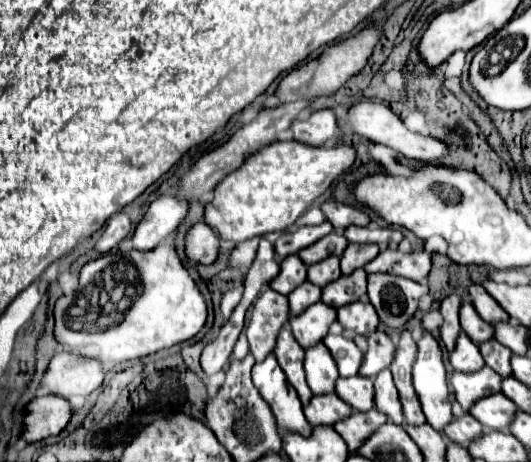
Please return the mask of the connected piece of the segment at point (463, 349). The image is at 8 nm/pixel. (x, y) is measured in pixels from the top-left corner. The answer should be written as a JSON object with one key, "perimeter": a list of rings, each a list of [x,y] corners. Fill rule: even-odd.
{"perimeter":[[[464,332],[458,336],[456,350],[450,354],[450,364],[456,372],[476,372],[480,370],[486,362],[478,350],[478,344],[474,344]]]}

